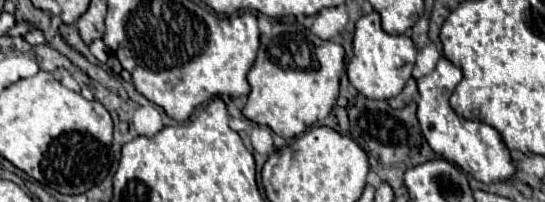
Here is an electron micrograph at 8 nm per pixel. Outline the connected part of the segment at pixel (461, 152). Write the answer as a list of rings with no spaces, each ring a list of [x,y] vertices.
[[[440,57],[436,69],[418,79],[418,91],[420,91],[420,101],[418,101],[418,121],[422,135],[426,137],[428,145],[432,147],[434,153],[446,157],[448,161],[456,163],[462,167],[466,173],[470,173],[474,179],[482,183],[492,183],[492,181],[508,181],[516,175],[516,163],[510,155],[510,149],[506,147],[502,133],[488,123],[482,121],[468,121],[458,117],[450,105],[448,97],[452,89],[460,83],[462,73],[444,57]]]

